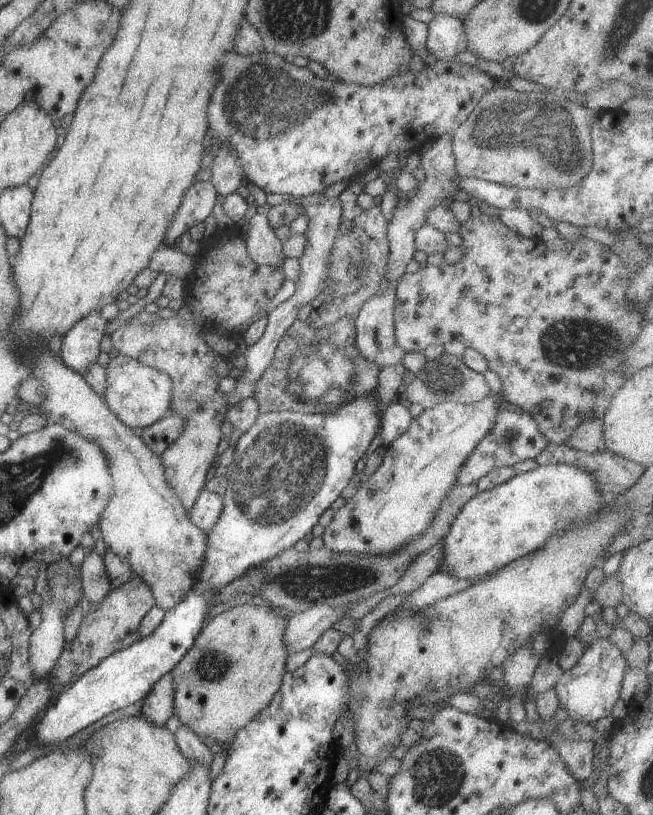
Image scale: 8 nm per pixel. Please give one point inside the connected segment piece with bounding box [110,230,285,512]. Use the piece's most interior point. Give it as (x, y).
(226, 289)

